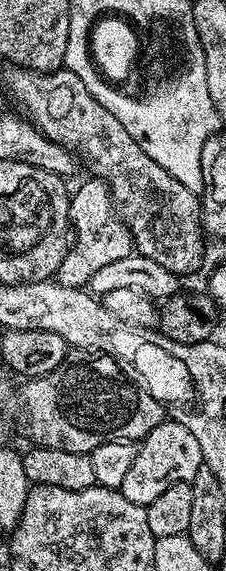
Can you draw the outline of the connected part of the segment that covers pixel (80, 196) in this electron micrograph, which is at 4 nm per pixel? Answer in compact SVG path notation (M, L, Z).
M91 176L88 179L88 182L81 183L76 190L74 187L73 193L70 195L69 226L73 231L73 241L70 243L67 255L61 260L61 268L57 275L57 280L61 284L80 288L86 287L94 273L105 268L105 264L113 264L113 260L125 260L125 256L129 256L133 252L131 233L111 201L111 189L101 178Z

